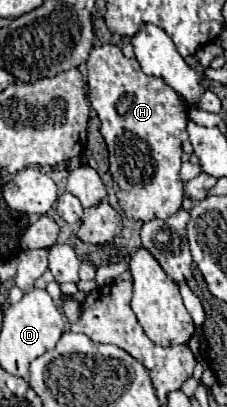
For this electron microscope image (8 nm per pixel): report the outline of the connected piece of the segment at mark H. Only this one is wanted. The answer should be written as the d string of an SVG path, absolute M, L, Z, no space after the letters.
M104 44L90 52L88 58L88 98L92 108L98 112L98 118L102 122L102 136L108 144L110 152L110 172L116 182L116 196L120 208L126 212L132 220L150 220L150 218L168 218L170 214L178 212L184 198L184 186L178 176L180 170L180 158L182 158L182 144L188 142L186 122L188 122L188 110L184 102L166 86L160 78L150 78L142 72L136 58L126 58L120 50L120 46Z

